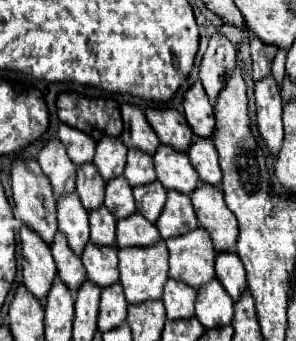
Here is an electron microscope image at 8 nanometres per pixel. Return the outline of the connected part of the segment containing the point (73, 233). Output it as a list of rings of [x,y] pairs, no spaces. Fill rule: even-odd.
[[[62,193],[56,201],[58,207],[58,229],[68,237],[68,245],[76,255],[84,251],[90,239],[88,211],[82,207],[78,193]]]

